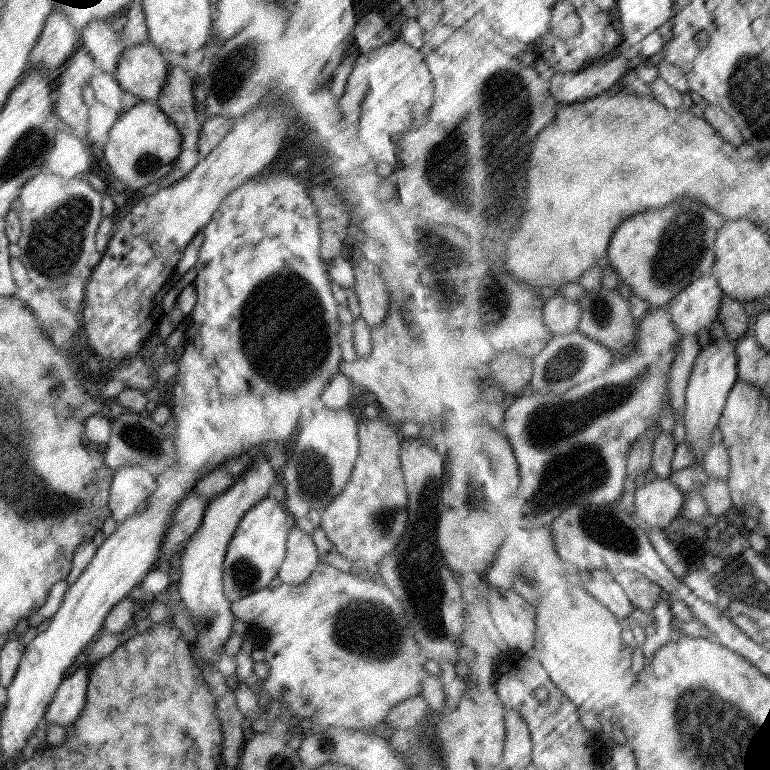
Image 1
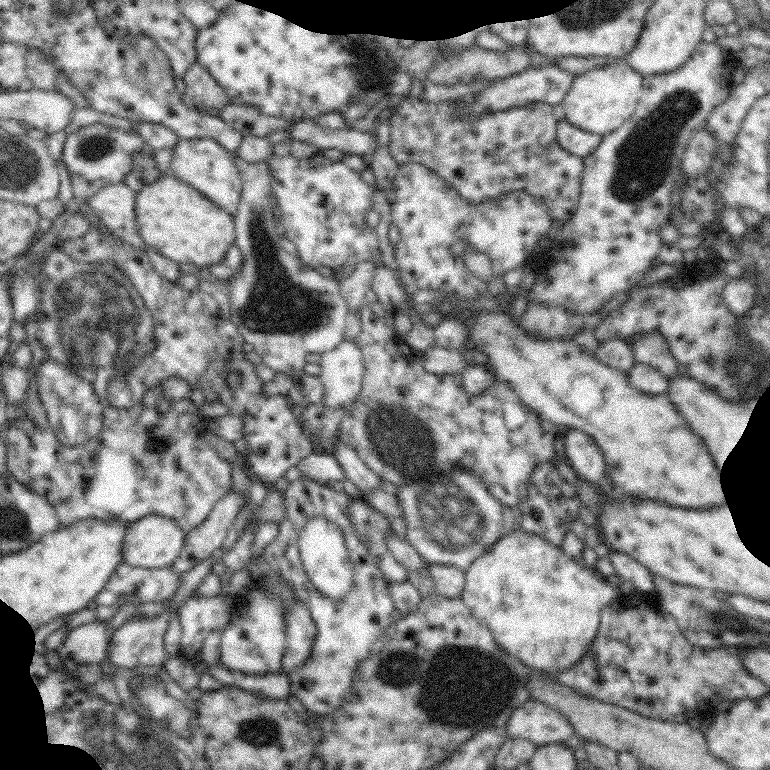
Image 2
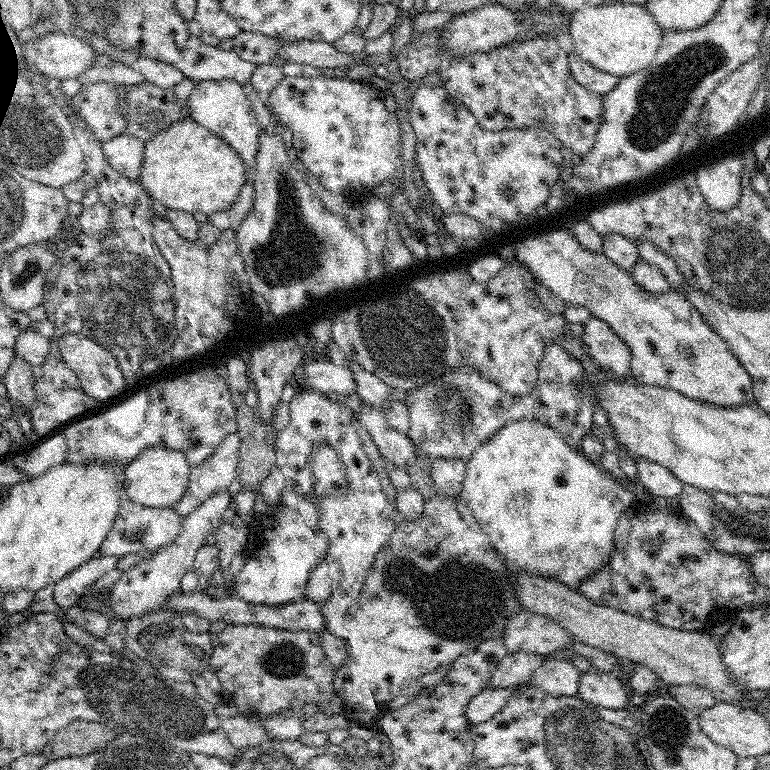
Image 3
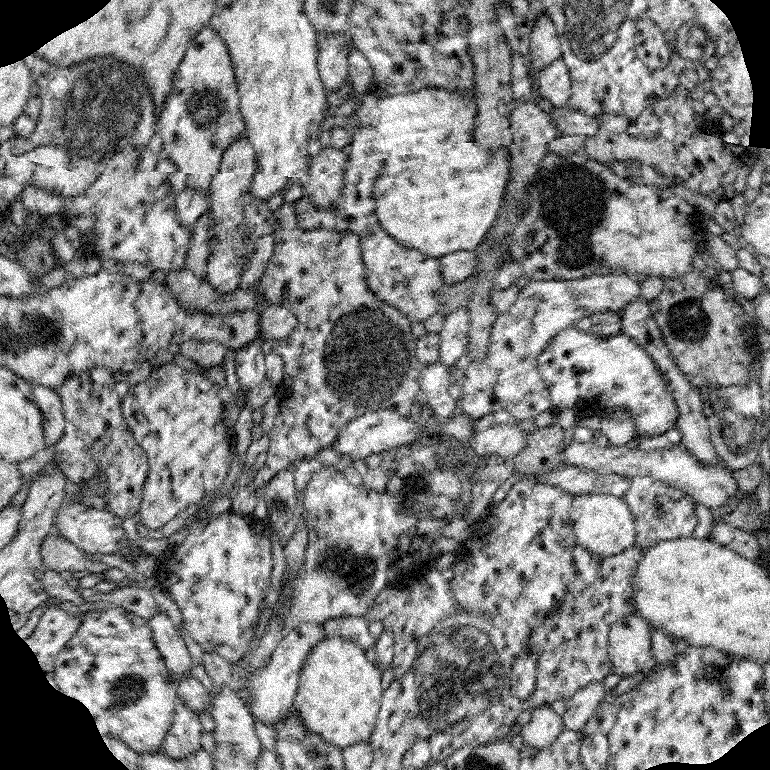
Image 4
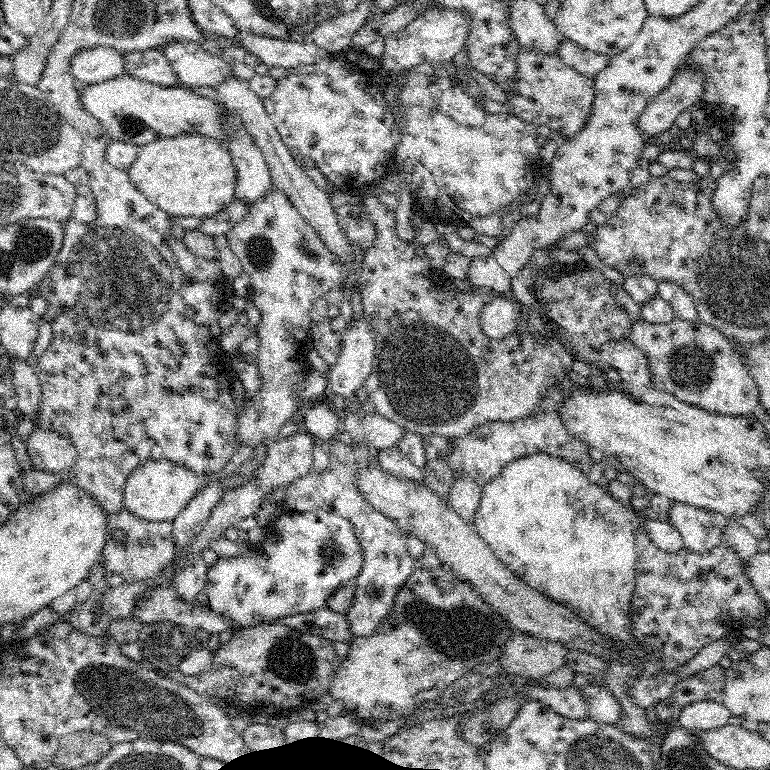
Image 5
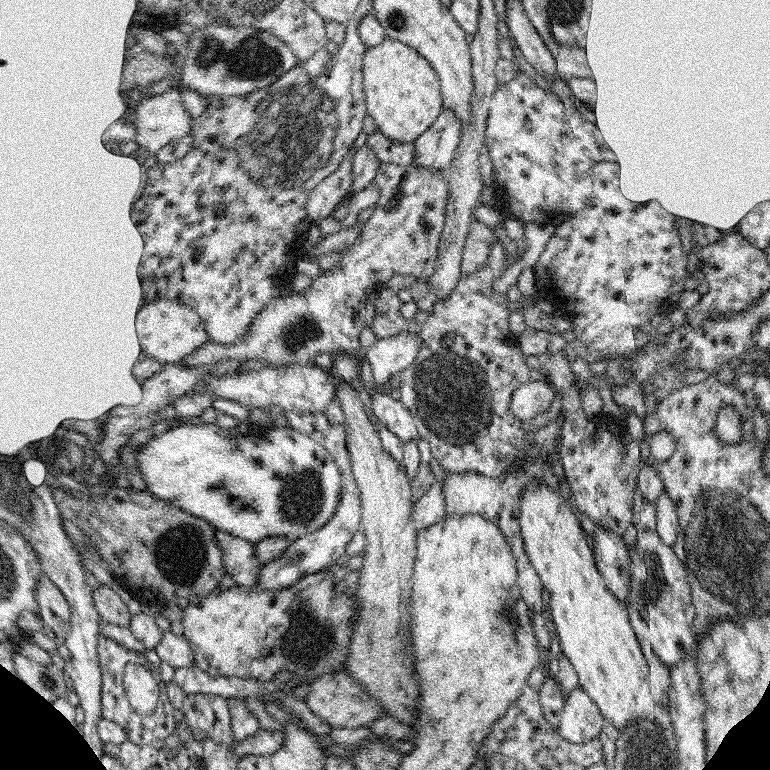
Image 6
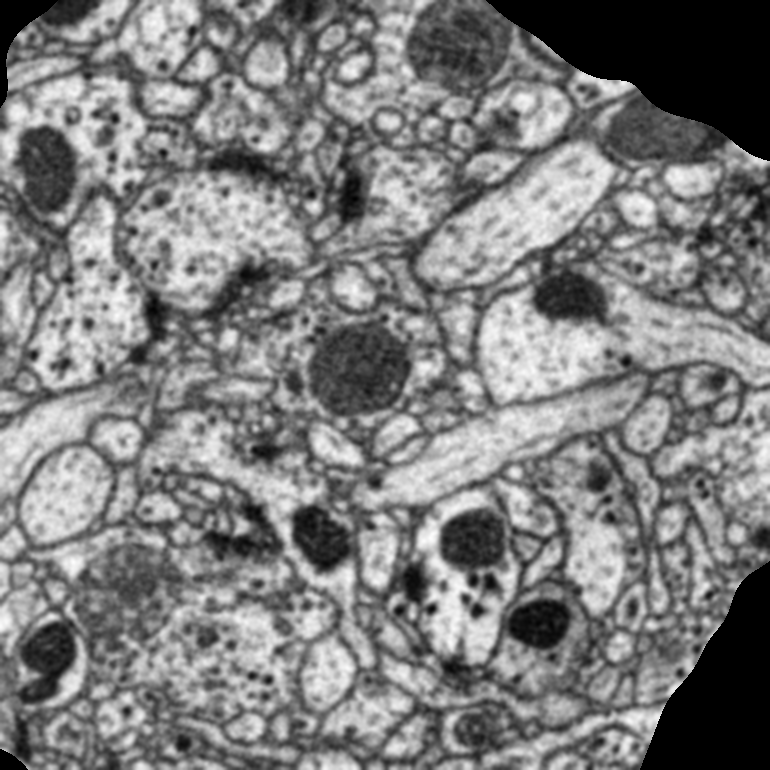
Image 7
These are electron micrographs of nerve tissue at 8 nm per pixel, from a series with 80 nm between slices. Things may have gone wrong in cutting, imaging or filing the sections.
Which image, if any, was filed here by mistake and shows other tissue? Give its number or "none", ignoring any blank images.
1

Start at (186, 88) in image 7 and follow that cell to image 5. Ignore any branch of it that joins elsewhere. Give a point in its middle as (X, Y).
(536, 32)

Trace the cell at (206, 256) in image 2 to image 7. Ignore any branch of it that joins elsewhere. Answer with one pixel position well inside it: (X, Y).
(67, 495)

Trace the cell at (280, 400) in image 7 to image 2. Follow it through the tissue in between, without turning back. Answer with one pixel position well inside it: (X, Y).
(411, 420)

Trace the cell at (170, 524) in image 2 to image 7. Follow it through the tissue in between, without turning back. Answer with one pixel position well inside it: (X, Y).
(327, 675)

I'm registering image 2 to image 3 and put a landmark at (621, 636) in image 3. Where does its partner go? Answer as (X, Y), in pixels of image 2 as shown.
(608, 724)

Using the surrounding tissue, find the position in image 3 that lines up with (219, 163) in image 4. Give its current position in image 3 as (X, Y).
(630, 335)

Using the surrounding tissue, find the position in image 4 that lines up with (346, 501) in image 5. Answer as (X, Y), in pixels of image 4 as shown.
(511, 370)

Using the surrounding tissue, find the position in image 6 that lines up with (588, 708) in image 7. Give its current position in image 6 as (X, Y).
(90, 587)

